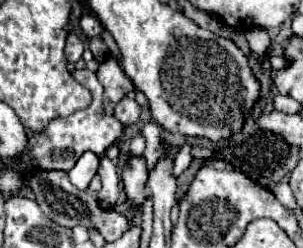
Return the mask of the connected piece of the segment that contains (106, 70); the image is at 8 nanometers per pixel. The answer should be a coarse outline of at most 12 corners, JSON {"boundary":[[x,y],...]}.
{"boundary":[[114,57],[96,71],[104,85],[104,115],[130,91],[132,81]]}

